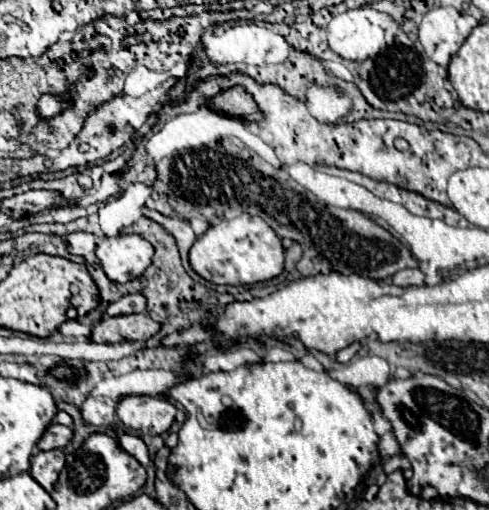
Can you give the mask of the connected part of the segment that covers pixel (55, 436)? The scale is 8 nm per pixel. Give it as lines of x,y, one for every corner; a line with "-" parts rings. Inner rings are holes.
49,425
49,429
43,433
41,441
37,443
37,447
41,451
51,451
51,449
63,449
69,441
73,439
73,431
71,427
65,427
65,425

